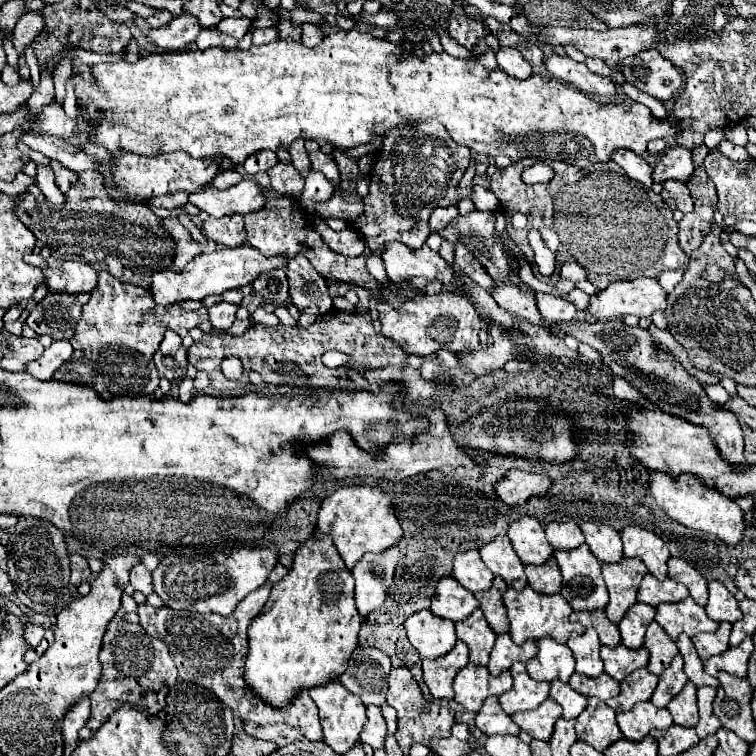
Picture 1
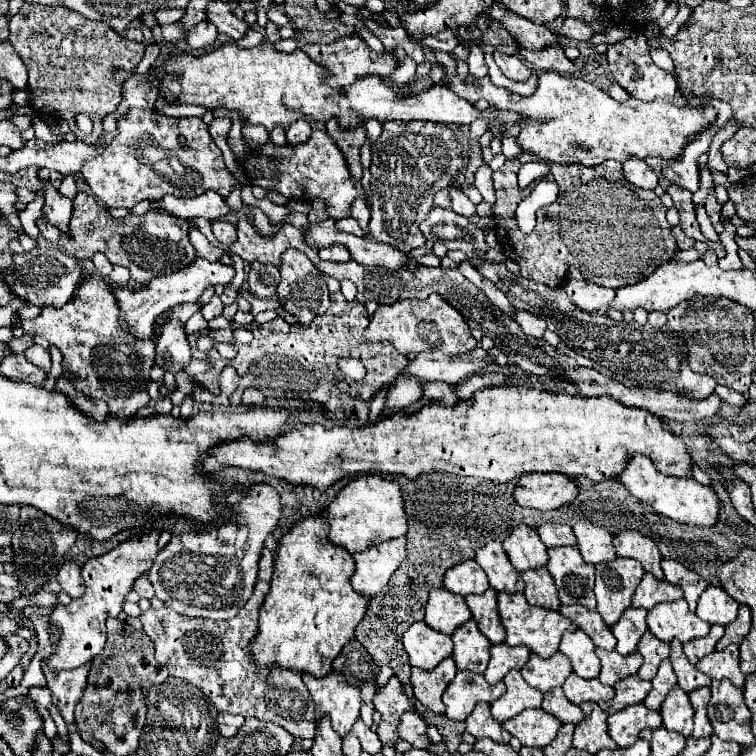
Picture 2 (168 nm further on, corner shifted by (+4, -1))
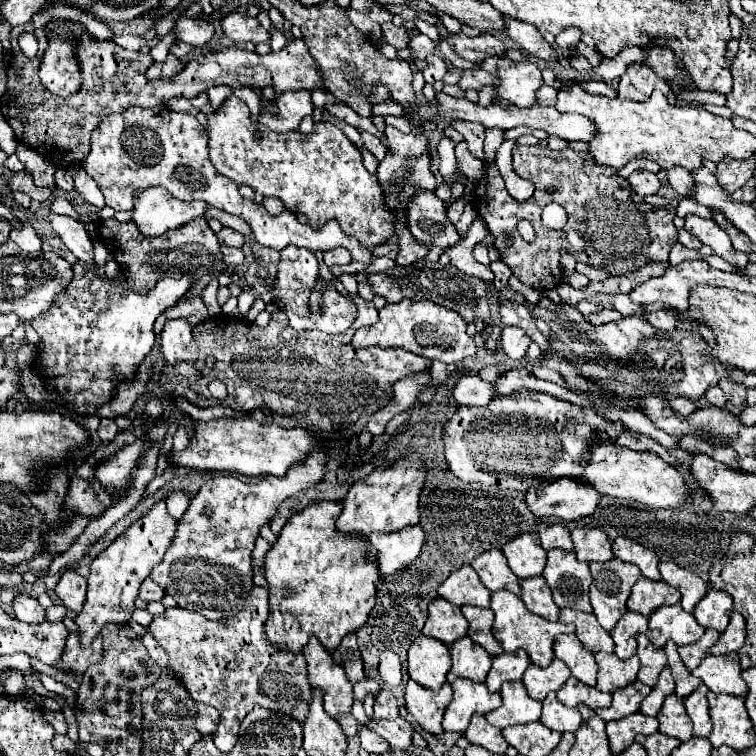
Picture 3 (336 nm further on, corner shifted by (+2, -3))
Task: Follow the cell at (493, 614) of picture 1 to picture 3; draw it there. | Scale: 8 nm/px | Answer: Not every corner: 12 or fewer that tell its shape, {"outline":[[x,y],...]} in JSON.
{"outline":[[462,606],[468,636],[490,656],[502,654],[492,636],[490,608]]}

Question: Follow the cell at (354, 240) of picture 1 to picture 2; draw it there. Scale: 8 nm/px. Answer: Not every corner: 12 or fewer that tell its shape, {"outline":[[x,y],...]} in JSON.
{"outline":[[342,244],[322,248],[322,260],[348,262],[350,256]]}

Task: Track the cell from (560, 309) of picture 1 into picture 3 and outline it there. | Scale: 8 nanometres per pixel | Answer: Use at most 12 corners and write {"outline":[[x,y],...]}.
{"outline":[[506,326],[500,348],[512,360],[524,358],[532,340]]}

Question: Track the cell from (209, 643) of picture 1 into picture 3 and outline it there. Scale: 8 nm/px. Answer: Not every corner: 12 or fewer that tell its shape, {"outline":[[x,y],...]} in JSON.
{"outline":[[268,590],[214,622],[170,608],[150,624],[188,694],[234,748],[256,704],[308,716],[304,654],[266,638]]}

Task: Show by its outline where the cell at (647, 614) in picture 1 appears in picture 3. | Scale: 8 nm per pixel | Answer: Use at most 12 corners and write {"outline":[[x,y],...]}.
{"outline":[[626,612],[610,632],[614,654],[636,654],[636,636],[648,630],[648,618]]}

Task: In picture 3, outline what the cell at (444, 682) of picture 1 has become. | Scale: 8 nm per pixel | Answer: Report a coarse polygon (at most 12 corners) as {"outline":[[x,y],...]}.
{"outline":[[406,686],[406,710],[422,730],[442,734],[442,714],[452,688]]}

